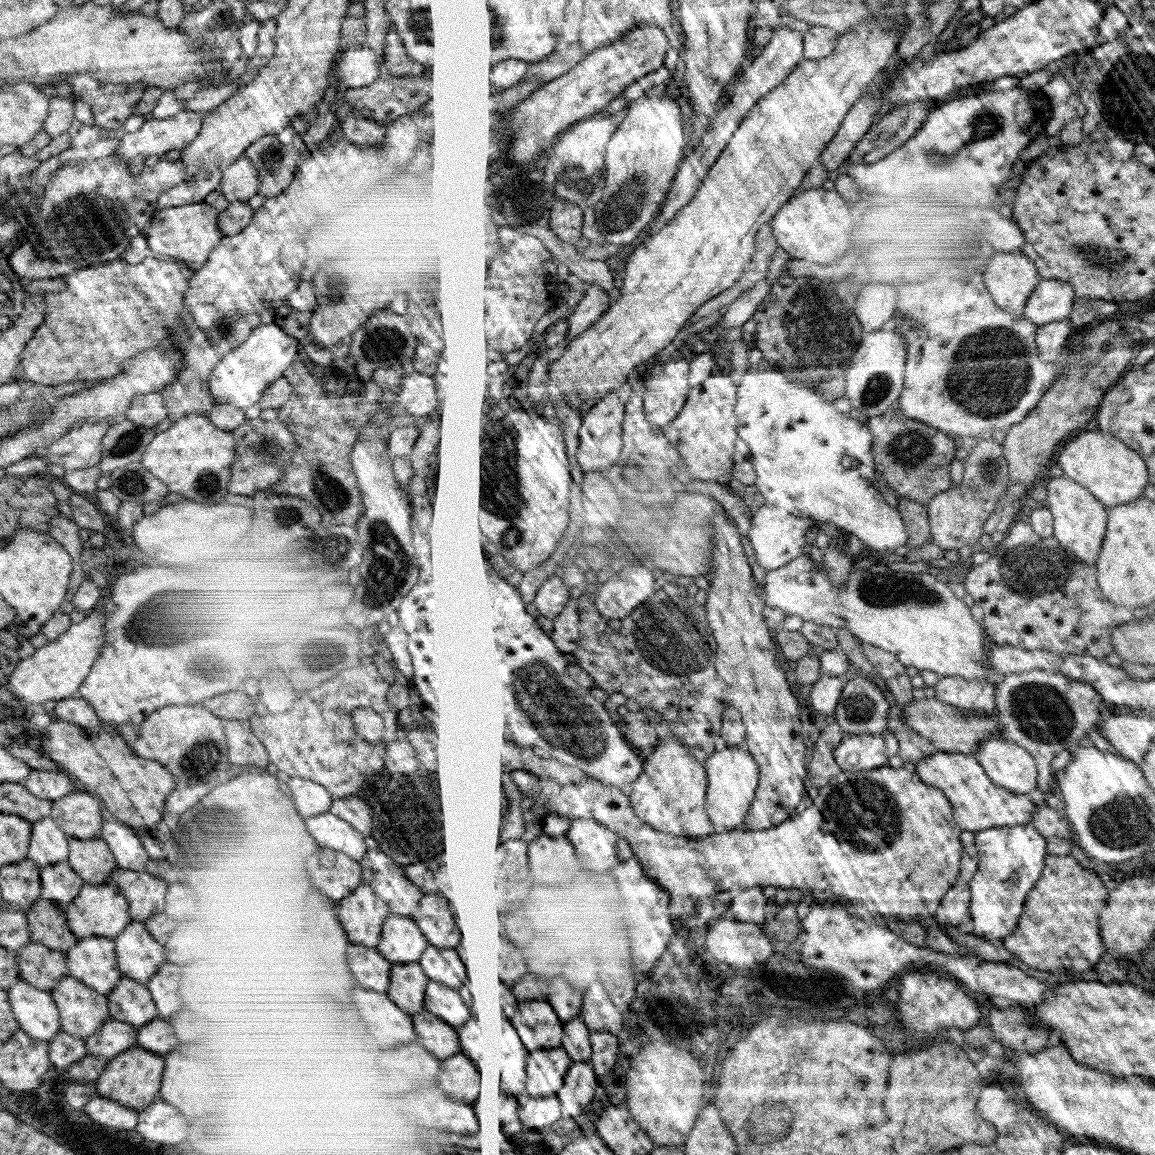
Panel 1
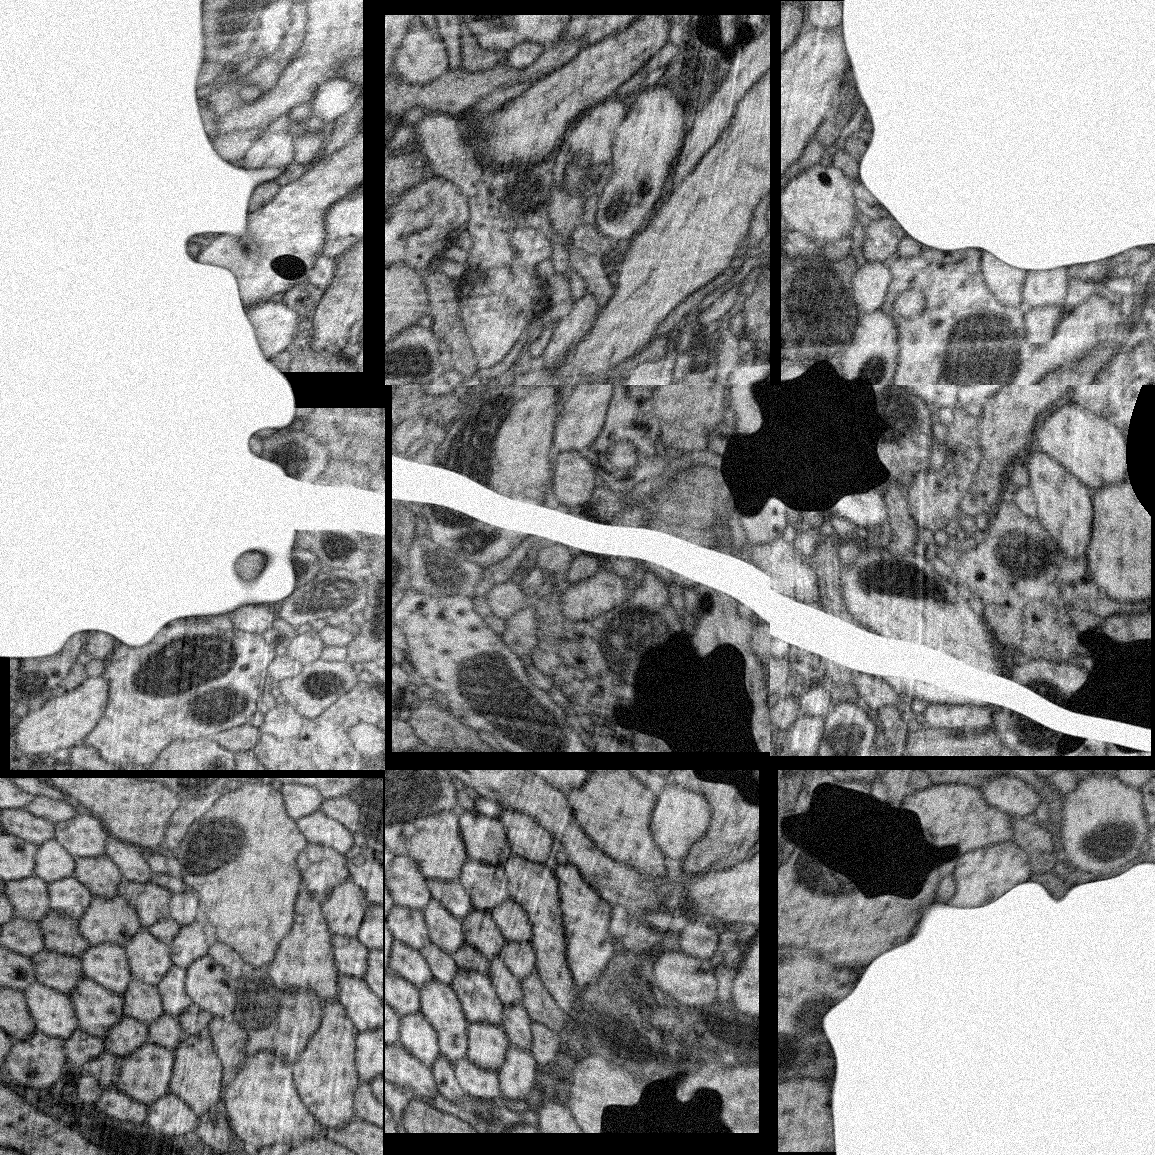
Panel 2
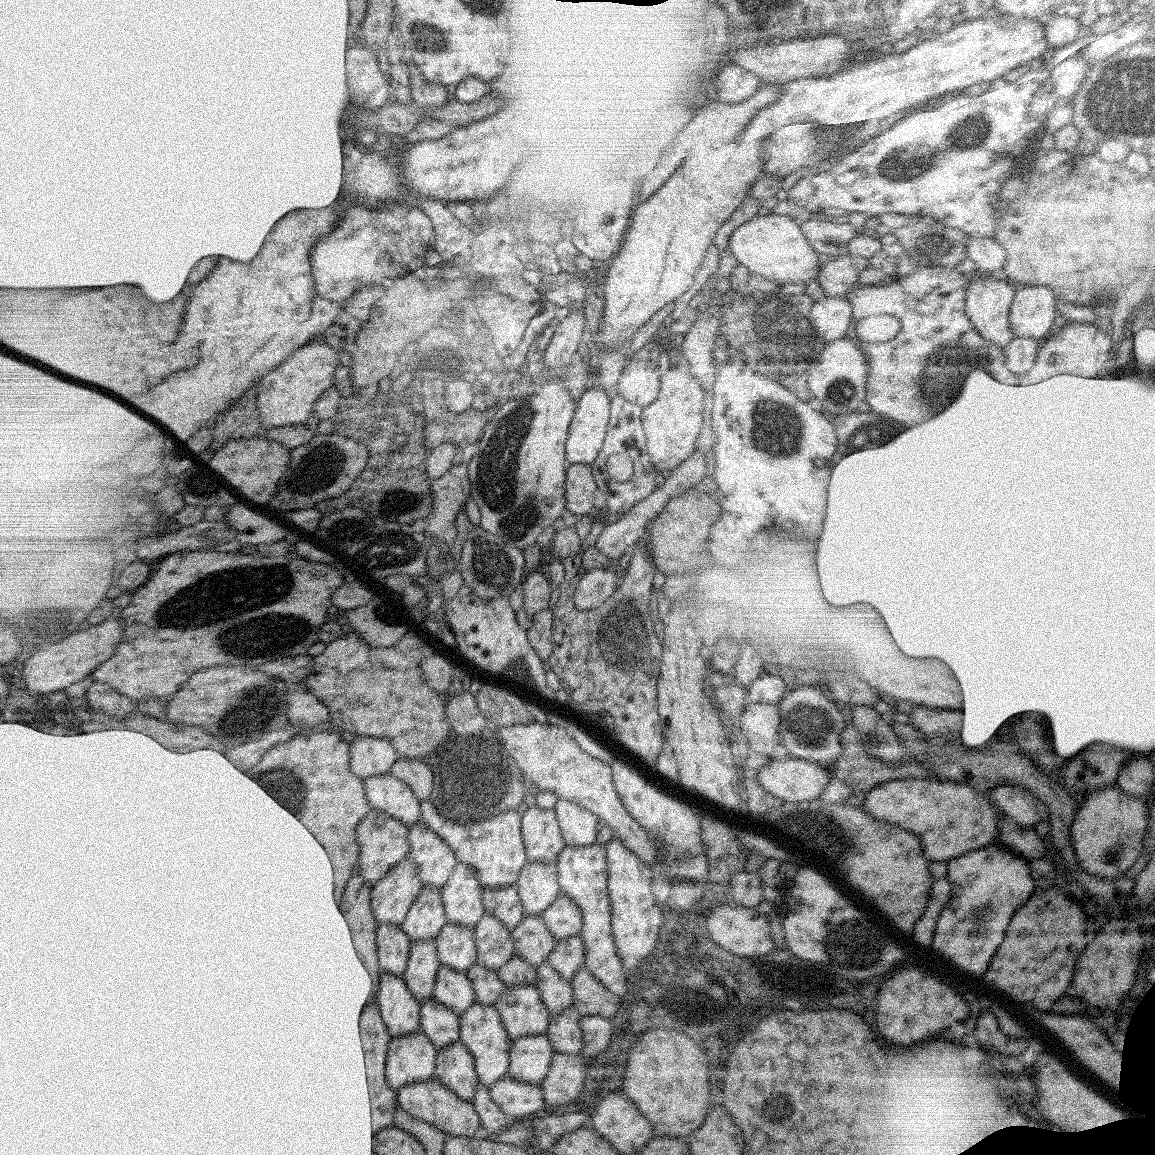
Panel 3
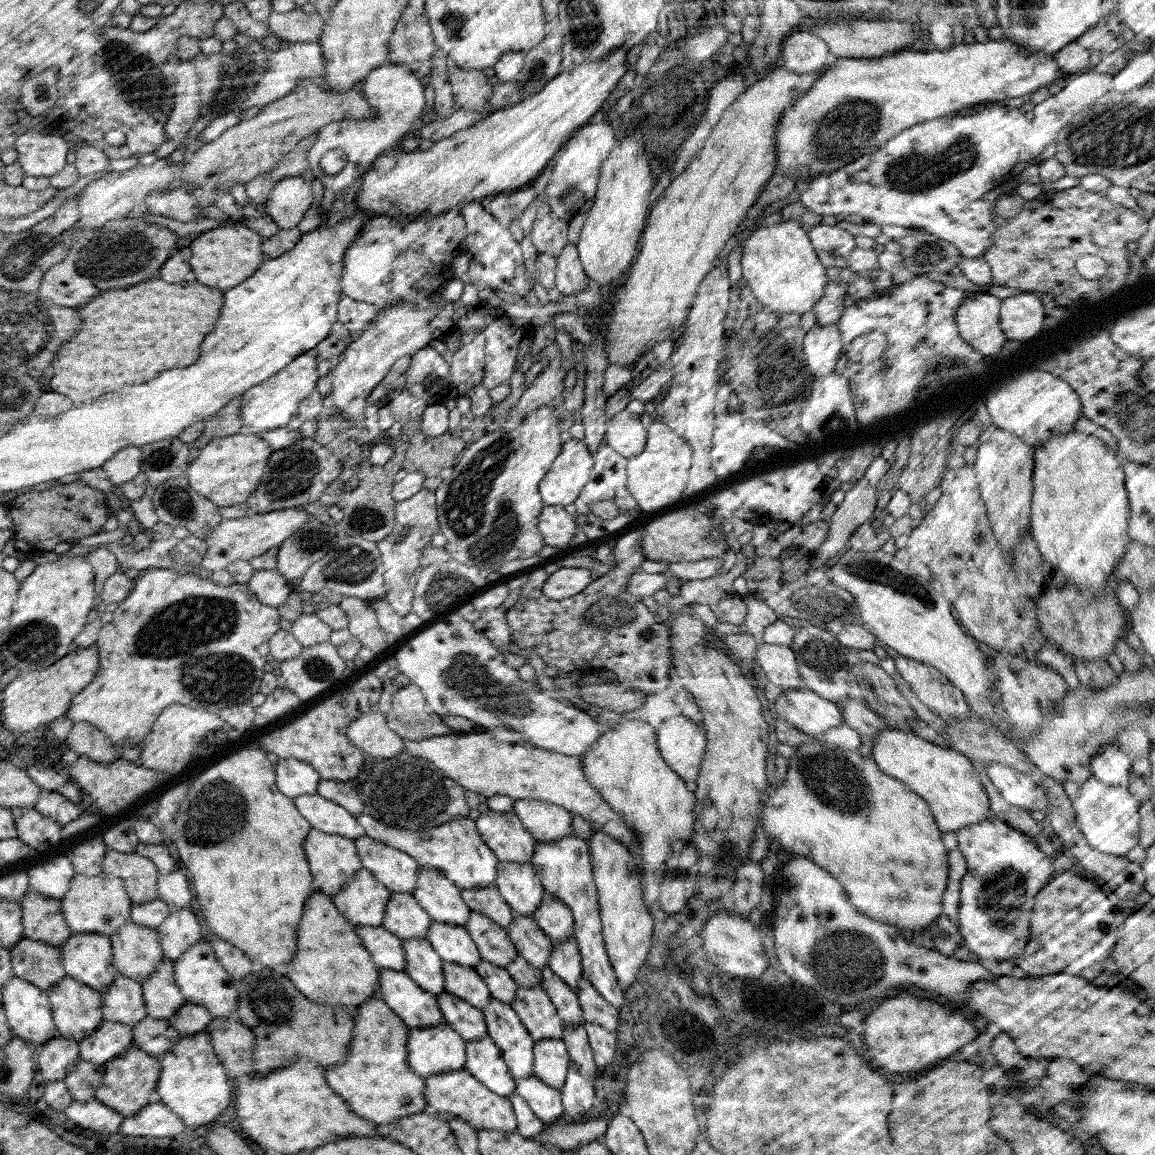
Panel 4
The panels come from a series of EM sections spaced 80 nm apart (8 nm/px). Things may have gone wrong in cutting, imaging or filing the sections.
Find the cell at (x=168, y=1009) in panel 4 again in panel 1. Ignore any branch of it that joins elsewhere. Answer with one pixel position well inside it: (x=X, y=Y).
(x=165, y=986)

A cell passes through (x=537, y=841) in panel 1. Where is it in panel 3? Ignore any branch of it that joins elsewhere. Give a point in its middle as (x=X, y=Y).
(x=542, y=835)

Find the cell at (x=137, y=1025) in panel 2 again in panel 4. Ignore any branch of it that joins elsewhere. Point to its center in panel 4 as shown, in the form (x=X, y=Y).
(x=112, y=1040)

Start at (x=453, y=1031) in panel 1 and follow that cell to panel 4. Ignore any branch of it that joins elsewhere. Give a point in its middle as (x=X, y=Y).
(x=470, y=1021)

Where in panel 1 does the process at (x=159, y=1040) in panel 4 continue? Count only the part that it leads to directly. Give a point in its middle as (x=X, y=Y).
(x=159, y=1037)

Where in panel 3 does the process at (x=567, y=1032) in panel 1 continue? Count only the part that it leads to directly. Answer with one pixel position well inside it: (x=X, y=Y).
(x=565, y=1029)

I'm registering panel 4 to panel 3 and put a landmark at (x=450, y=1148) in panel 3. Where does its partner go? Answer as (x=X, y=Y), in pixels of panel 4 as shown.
(x=483, y=1138)

